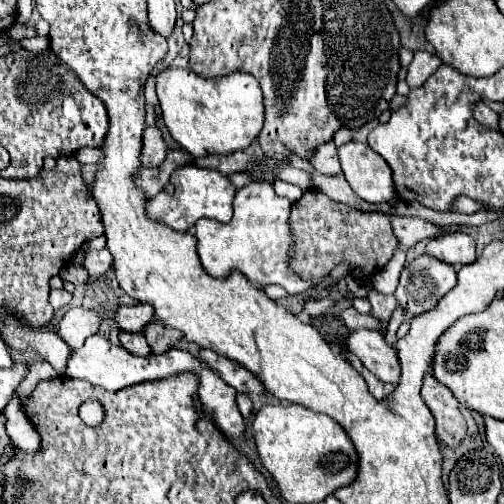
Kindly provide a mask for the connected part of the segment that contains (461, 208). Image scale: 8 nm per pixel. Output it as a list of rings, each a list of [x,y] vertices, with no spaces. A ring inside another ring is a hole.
[[[458,196],[458,200],[454,200],[452,204],[452,212],[460,212],[460,214],[474,214],[478,210],[482,210],[482,206],[466,196]]]

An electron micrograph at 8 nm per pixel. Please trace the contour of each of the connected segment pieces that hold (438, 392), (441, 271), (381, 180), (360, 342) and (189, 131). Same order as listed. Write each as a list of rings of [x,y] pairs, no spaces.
[[[432,374],[426,376],[422,386],[422,398],[436,418],[436,438],[442,446],[456,448],[466,436],[466,420],[460,414],[458,400],[448,388],[442,388]]]
[[[422,254],[406,264],[394,296],[406,316],[416,318],[436,308],[440,298],[450,292],[454,284],[456,270],[450,264],[442,264],[432,256]]]
[[[362,142],[338,148],[342,172],[350,188],[366,202],[390,202],[396,198],[390,166]]]
[[[358,328],[352,330],[346,338],[346,350],[360,358],[360,362],[382,382],[398,384],[400,380],[400,362],[396,352],[386,344],[384,336],[378,330]]]
[[[168,68],[156,76],[156,94],[170,136],[194,158],[246,150],[264,124],[262,90],[250,74],[236,72],[222,80],[206,80],[186,68]]]

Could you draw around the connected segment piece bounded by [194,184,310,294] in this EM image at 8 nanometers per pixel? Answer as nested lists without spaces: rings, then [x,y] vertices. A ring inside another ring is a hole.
[[[246,184],[234,196],[234,216],[228,224],[202,218],[194,226],[198,238],[198,256],[202,268],[214,278],[226,278],[232,272],[244,274],[254,286],[280,284],[288,294],[300,294],[310,288],[290,267],[294,234],[290,230],[290,202],[280,198],[270,184]]]

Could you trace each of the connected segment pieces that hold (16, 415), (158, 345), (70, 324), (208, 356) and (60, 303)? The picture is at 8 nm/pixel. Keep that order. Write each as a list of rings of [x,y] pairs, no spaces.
[[[14,392],[10,402],[4,408],[6,412],[6,432],[10,436],[10,440],[26,450],[26,452],[36,452],[40,448],[40,440],[38,434],[34,434],[32,424],[26,420],[24,412],[20,412],[20,404],[18,404],[18,394]]]
[[[150,322],[144,328],[144,336],[146,336],[146,340],[148,340],[154,354],[166,352],[168,348],[172,348],[182,338],[182,332],[178,332],[178,336],[174,336],[174,334],[176,332],[172,328],[168,330],[162,322]]]
[[[76,306],[76,308],[70,308],[60,318],[56,334],[76,350],[76,348],[82,348],[88,336],[98,332],[98,324],[100,324],[100,316],[96,312]]]
[[[200,350],[198,358],[208,368],[212,368],[212,372],[216,372],[226,384],[236,388],[236,392],[240,392],[240,394],[264,394],[262,384],[258,384],[258,380],[254,380],[254,376],[250,376],[250,372],[246,372],[246,368],[242,368],[240,364],[234,364],[232,360],[226,360],[224,356],[216,356],[210,350]]]
[[[52,290],[50,292],[50,304],[52,304],[54,310],[64,308],[70,300],[72,300],[72,294],[68,294],[66,290]]]

